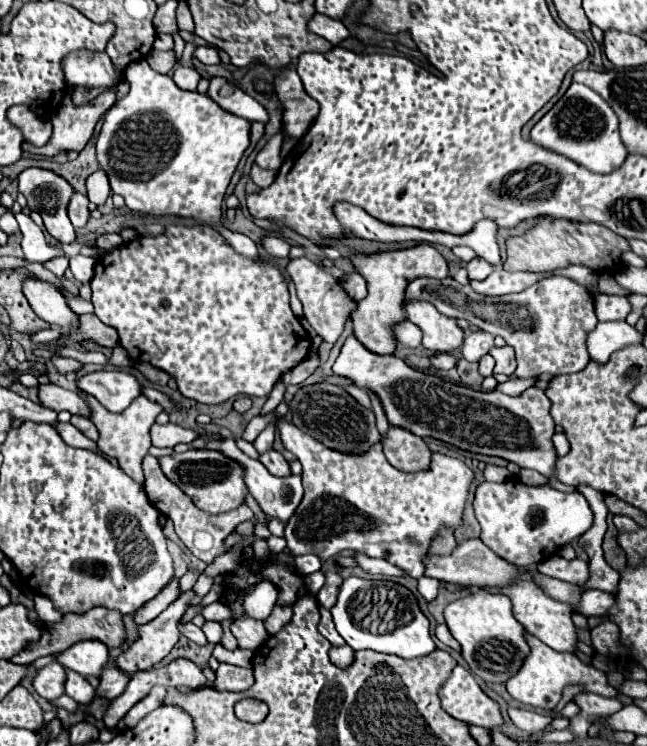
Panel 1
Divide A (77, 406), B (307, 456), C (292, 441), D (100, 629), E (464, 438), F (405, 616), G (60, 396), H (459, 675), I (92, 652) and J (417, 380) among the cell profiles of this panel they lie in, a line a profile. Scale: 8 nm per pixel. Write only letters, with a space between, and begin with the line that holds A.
A G
B C
D
E J
F
H
I

